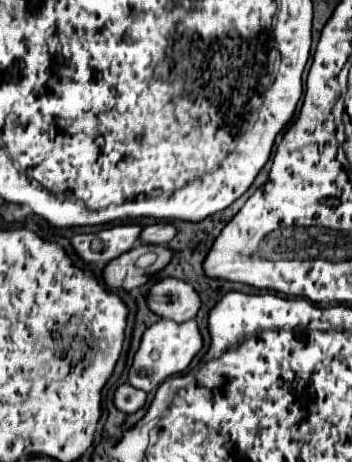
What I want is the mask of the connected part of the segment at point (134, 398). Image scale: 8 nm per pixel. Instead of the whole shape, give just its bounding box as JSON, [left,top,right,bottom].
[115,385,147,413]

